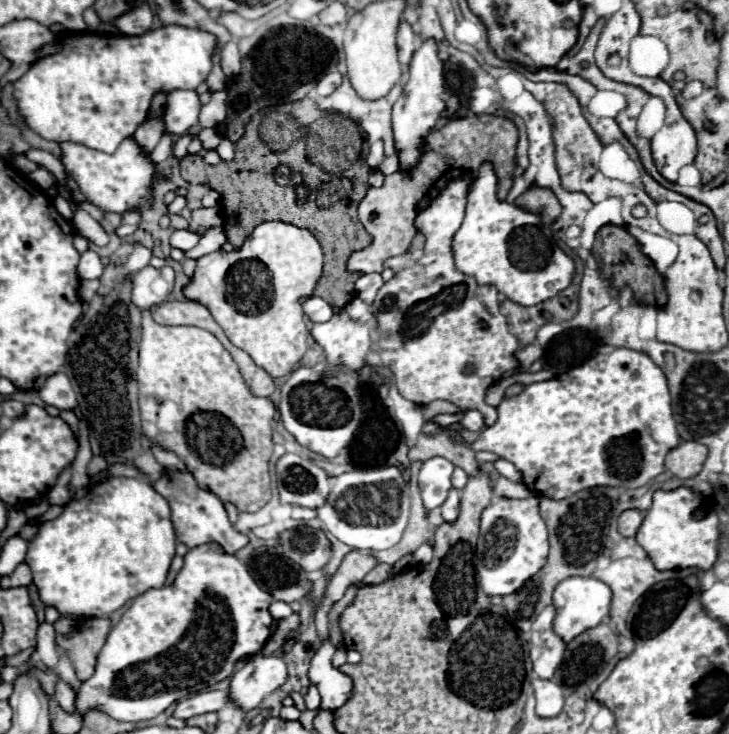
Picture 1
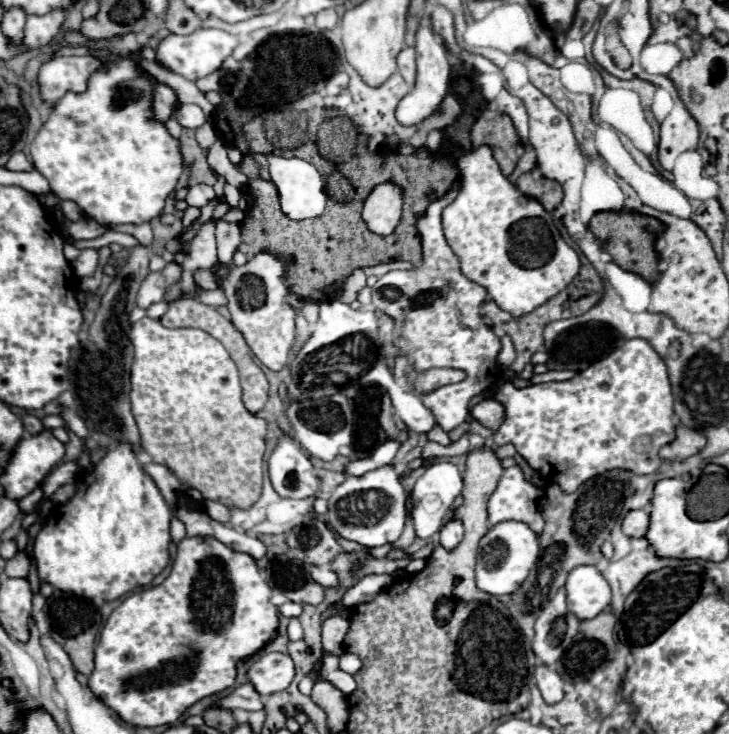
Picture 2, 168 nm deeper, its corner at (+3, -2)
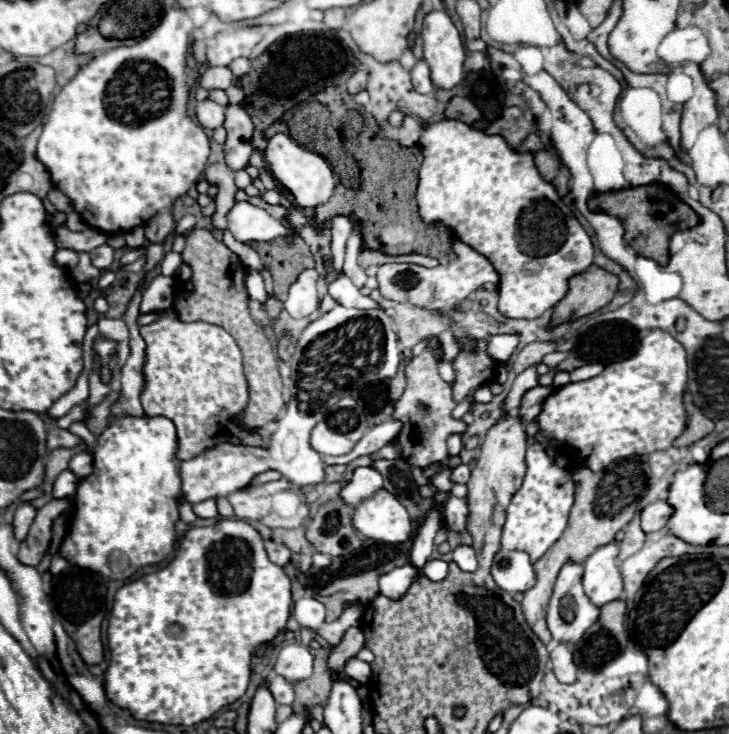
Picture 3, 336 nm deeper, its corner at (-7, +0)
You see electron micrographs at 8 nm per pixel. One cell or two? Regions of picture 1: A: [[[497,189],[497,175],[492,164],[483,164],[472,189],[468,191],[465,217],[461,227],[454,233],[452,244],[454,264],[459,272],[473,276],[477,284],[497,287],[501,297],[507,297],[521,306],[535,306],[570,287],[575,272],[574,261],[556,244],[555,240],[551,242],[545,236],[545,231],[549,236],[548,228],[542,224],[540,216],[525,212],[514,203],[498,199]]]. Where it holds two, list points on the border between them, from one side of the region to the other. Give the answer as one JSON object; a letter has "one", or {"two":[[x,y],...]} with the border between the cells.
{"A":"one"}

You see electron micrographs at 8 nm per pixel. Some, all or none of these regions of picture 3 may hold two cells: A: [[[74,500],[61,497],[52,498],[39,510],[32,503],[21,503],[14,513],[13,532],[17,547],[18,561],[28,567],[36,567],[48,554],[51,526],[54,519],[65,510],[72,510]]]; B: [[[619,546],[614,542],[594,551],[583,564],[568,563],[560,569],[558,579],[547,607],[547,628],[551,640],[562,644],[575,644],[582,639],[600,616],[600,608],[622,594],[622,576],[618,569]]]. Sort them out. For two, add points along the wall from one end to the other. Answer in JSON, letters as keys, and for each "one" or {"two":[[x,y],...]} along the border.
{"A":{"two":[[37,510],[28,528],[26,537],[17,544]]},"B":{"two":[[583,564],[581,577],[583,592],[589,601],[599,608]]}}

